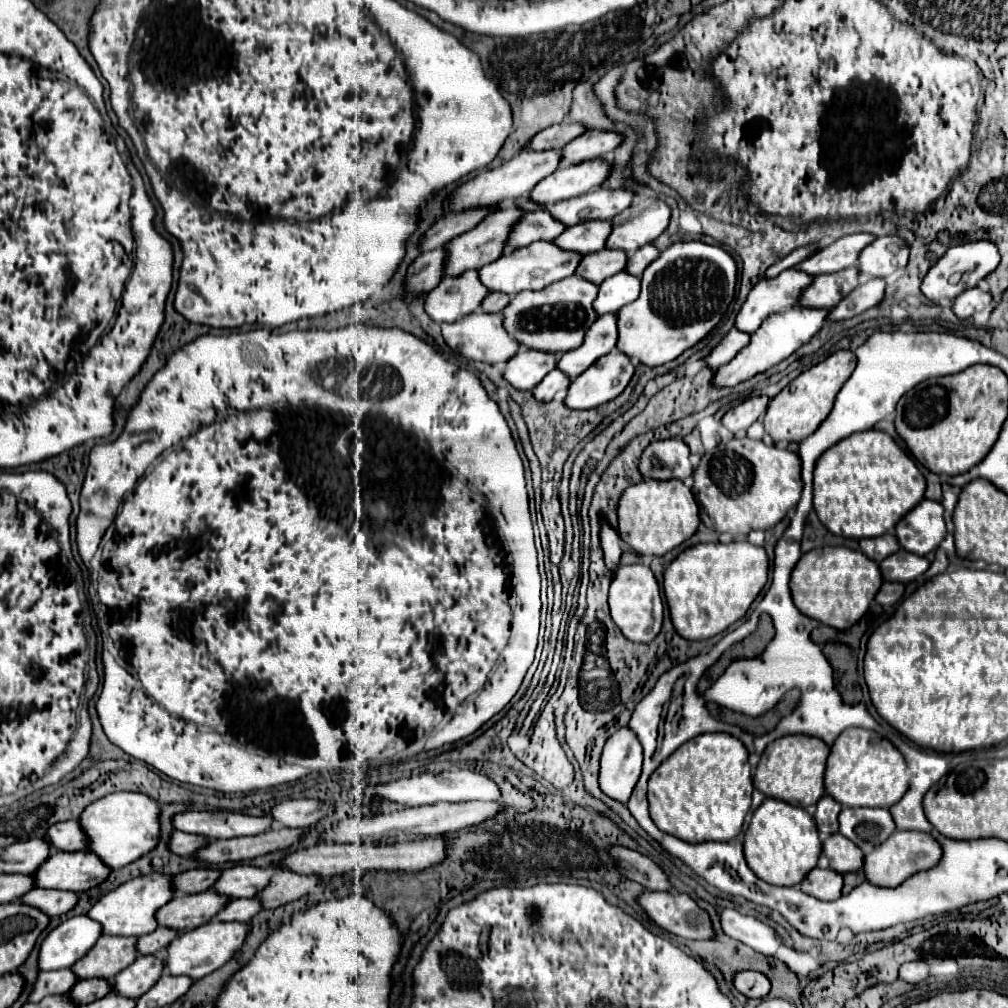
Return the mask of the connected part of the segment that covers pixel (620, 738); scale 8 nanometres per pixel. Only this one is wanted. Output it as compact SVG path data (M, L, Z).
M621 727L615 731L603 749L601 755L601 773L599 773L599 787L611 799L627 803L631 791L641 775L643 763L643 747L629 731L629 727Z

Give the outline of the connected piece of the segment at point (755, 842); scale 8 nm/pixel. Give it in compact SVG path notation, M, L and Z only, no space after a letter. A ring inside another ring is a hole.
M765 799L755 809L745 831L745 859L751 871L771 885L797 885L817 865L821 841L813 817L803 809L777 799Z

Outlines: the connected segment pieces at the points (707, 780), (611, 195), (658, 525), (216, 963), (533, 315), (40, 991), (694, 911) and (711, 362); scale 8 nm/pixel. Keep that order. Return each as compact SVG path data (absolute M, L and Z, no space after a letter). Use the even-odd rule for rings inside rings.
M703 733L681 745L649 779L649 811L655 825L689 843L731 841L751 809L753 775L749 751L727 733Z
M599 187L577 199L567 199L549 207L551 215L565 225L577 225L591 219L613 219L617 213L631 207L635 199L633 189L605 189Z
M643 479L623 491L617 507L619 537L639 555L661 557L695 535L701 519L691 489L677 479Z
M211 921L193 931L185 931L169 945L165 967L169 969L171 975L189 975L191 979L201 979L213 973L215 969L223 967L227 961L231 961L245 943L249 933L251 933L249 923L221 923L221 921Z
M579 275L561 279L541 291L521 291L505 307L503 325L509 331L509 335L513 335L513 339L517 339L521 345L539 351L555 351L557 355L561 355L569 349L579 347L583 343L585 331L597 319L597 313L593 309L597 291L599 287L595 283L589 283Z
M57 969L57 971L41 971L35 983L35 989L29 1001L41 1001L47 995L67 993L71 991L73 983L77 983L77 975L71 969Z
M645 891L639 897L647 915L665 931L683 939L715 939L711 917L687 893Z
M731 329L723 339L721 343L713 349L713 353L705 359L705 363L709 367L721 367L725 363L729 363L747 343L749 343L751 335L745 335L743 331L737 331L737 329Z

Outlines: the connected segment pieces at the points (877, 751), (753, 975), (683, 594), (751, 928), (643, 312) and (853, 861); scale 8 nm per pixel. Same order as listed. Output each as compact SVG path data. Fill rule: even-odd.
M851 727L831 747L825 771L825 789L843 807L893 807L909 789L909 771L899 749L875 731Z
M739 971L735 975L735 989L745 997L767 997L769 995L769 979L759 971Z
M747 539L723 543L699 543L685 549L665 569L665 597L675 631L689 639L709 639L739 621L767 583L769 557L763 547Z
M735 909L721 911L721 925L729 937L753 947L755 951L759 951L763 955L775 955L775 951L781 945L773 927L769 927L749 915L741 915Z
M701 241L673 243L645 269L639 299L617 313L617 349L649 367L677 359L721 321L733 301L735 283L737 263L725 249Z
M841 833L831 835L825 843L823 843L823 853L827 855L831 869L835 869L837 873L855 873L855 871L863 871L863 851L855 845L849 843L849 839L845 839Z

